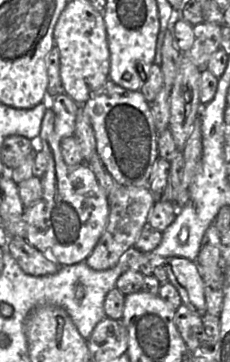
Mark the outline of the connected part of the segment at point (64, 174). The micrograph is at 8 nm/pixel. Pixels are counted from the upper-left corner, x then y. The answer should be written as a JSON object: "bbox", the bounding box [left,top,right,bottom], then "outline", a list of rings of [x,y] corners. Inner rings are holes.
{"bbox":[22,107,108,266],"outline":[[[51,107],[45,111],[40,139],[42,152],[47,159],[47,170],[42,182],[42,197],[29,208],[25,208],[22,219],[25,222],[27,242],[57,264],[69,266],[84,262],[93,251],[108,223],[108,195],[86,163],[68,166],[61,153],[61,139],[54,130],[54,112]]]}

